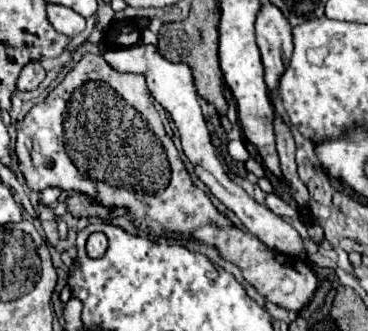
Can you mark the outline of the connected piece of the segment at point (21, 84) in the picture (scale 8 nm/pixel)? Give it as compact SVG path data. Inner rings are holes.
M38 60L28 62L28 64L22 68L20 76L18 76L16 88L18 88L18 90L34 90L34 88L38 88L38 84L44 80L44 76L46 76L46 70L42 68L42 64L40 64Z

